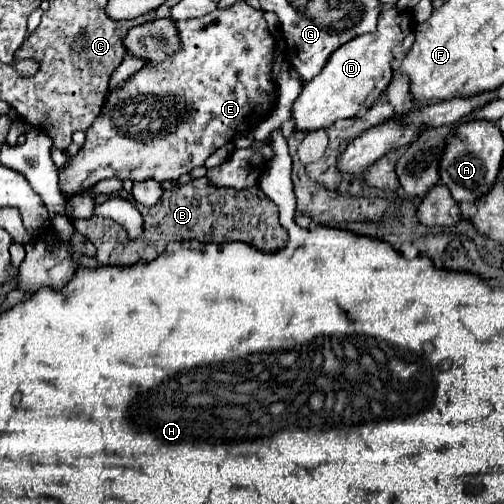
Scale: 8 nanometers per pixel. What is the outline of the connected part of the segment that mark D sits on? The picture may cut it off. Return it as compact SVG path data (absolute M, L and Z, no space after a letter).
M398 7L382 9L378 15L378 25L372 33L364 33L344 43L344 47L338 47L330 55L324 71L316 79L304 83L304 89L292 109L296 129L298 131L326 129L334 121L356 117L362 111L366 111L372 103L376 103L376 99L392 79L392 61L394 61L392 47L402 43L404 37L412 31L414 31L414 17L410 11L402 11Z

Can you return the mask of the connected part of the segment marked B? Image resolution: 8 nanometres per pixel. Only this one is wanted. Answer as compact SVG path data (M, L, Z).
M206 177L188 181L186 185L178 187L176 191L164 191L160 201L152 207L136 207L142 217L144 217L144 231L140 237L130 239L122 225L118 225L112 219L106 217L90 217L90 219L76 219L74 229L82 233L90 243L96 247L96 261L100 265L134 265L138 261L154 261L170 241L190 241L196 239L200 243L232 243L232 241L242 241L248 243L260 251L278 251L286 245L288 233L282 229L278 223L278 209L276 205L264 195L260 187L248 187L248 189L228 189L228 187L212 187L208 185Z

